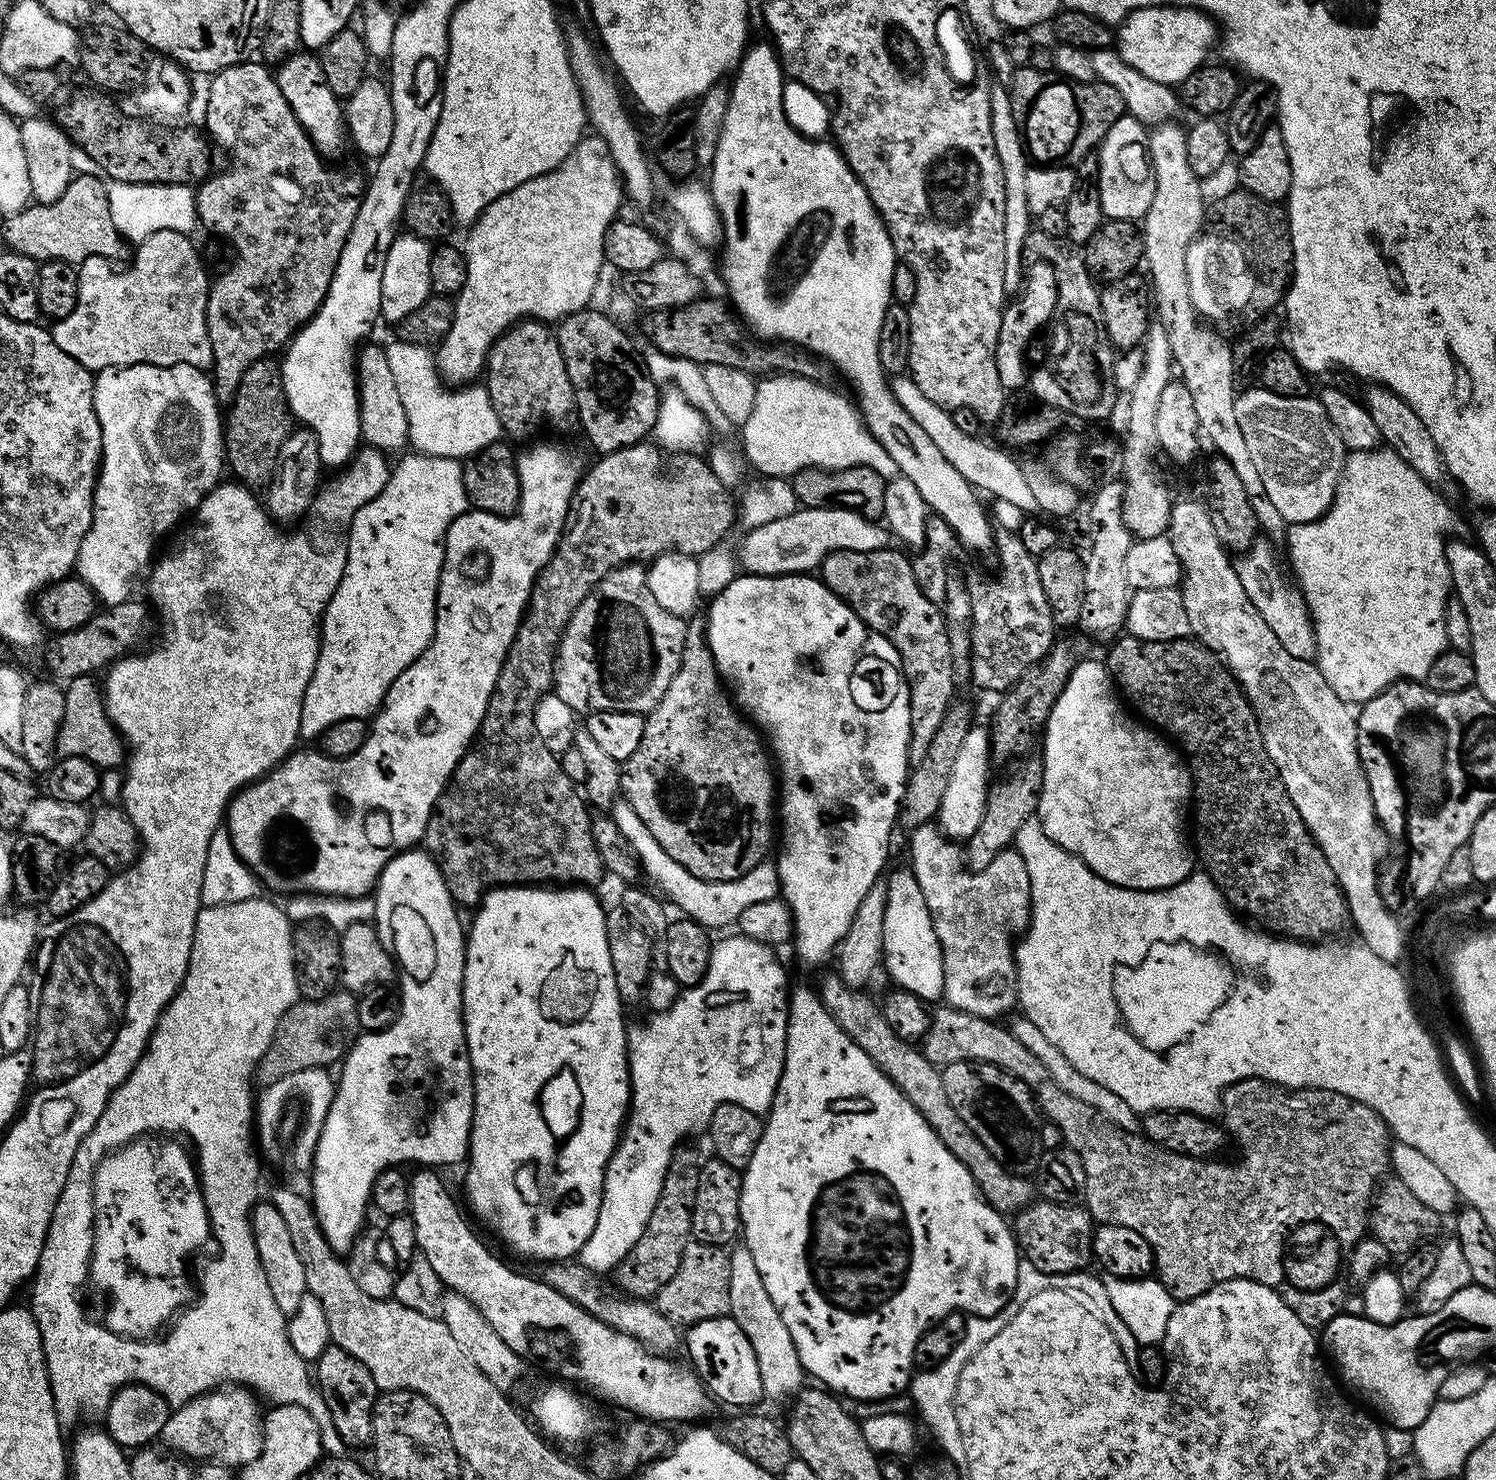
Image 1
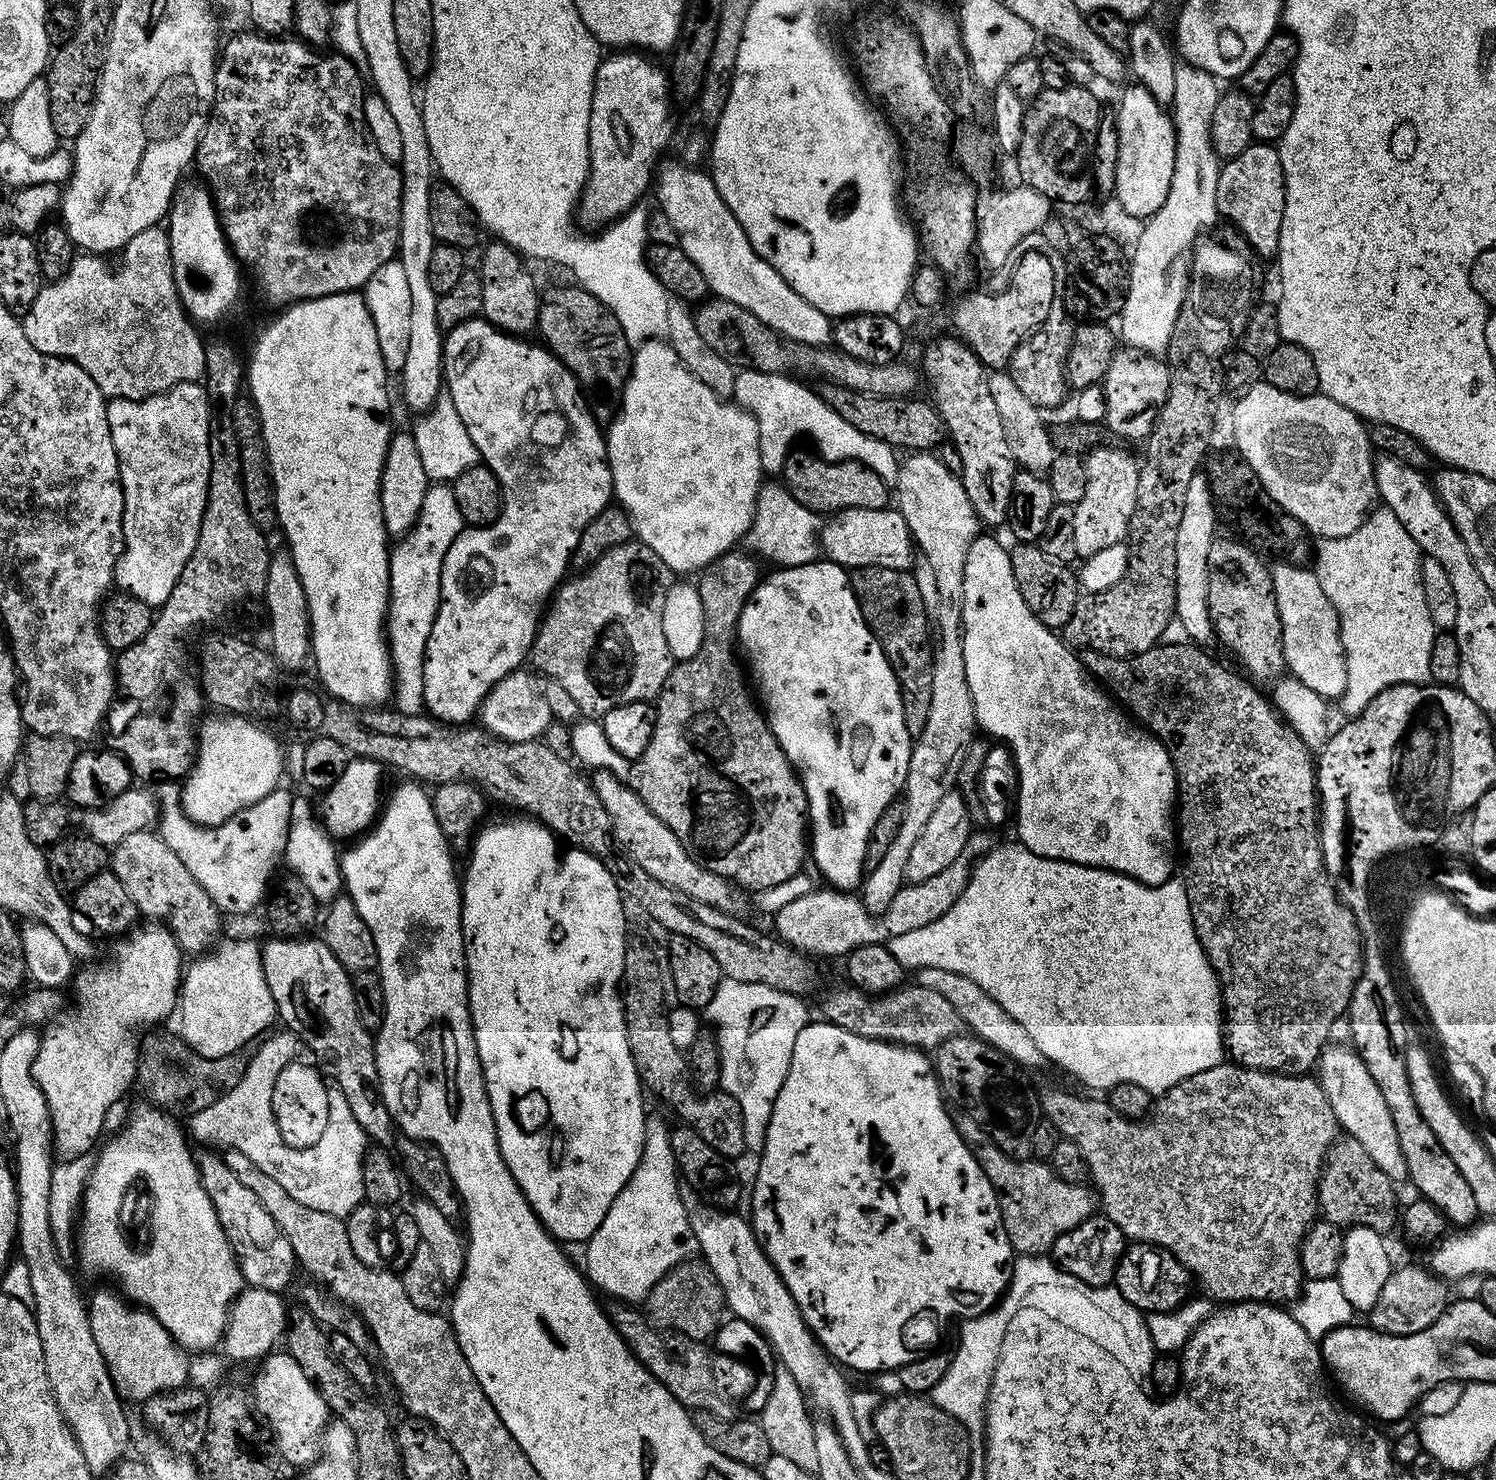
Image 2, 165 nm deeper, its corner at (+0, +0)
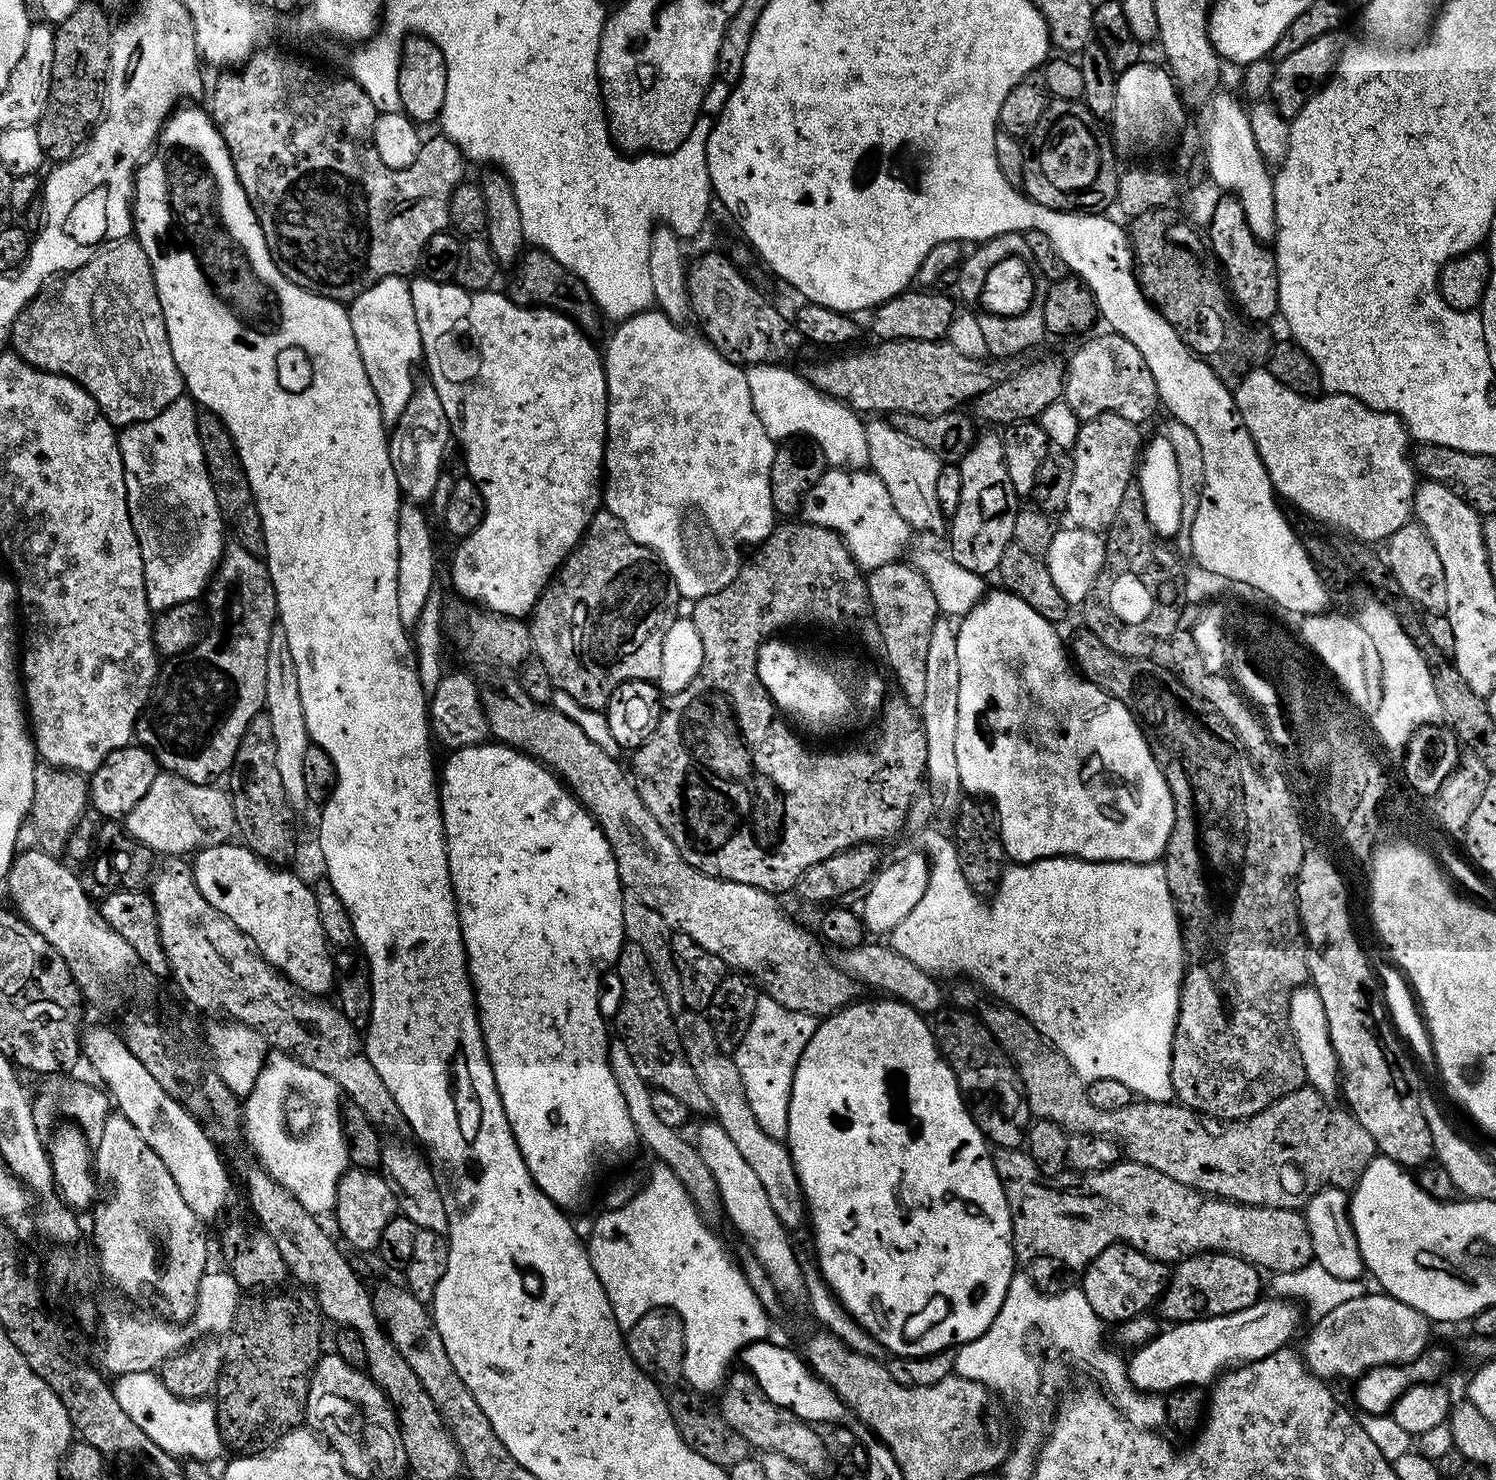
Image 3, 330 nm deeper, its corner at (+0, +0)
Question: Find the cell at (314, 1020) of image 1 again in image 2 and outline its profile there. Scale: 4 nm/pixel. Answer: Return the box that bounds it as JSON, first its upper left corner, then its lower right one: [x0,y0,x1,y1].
[137,1038,250,1120]

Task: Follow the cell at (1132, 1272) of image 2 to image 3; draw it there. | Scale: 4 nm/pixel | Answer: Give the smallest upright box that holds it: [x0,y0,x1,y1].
[1159,1250,1262,1325]

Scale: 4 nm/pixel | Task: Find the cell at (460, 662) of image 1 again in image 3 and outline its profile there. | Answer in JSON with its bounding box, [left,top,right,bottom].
[410,279,608,618]

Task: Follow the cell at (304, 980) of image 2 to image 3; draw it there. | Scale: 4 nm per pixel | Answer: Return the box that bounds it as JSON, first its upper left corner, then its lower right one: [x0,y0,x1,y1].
[191,842,336,998]

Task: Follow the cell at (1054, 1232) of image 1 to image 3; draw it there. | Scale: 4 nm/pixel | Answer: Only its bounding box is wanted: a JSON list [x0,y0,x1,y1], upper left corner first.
[1078,1244,1169,1326]

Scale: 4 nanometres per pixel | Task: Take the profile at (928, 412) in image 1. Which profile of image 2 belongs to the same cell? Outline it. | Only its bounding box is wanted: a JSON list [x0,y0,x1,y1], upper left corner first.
[656,164,834,347]

